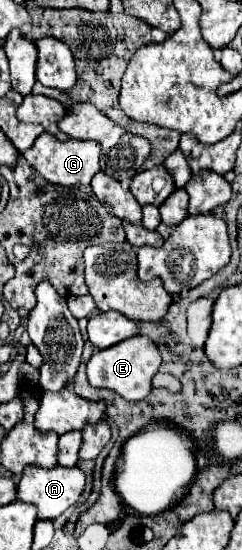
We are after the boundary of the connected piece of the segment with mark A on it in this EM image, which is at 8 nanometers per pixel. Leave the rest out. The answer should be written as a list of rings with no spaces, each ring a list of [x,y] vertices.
[[[28,465],[18,483],[18,501],[36,505],[38,519],[56,519],[78,501],[78,497],[84,491],[84,485],[86,485],[86,477],[80,467],[56,465],[52,469],[44,469],[40,465]]]

